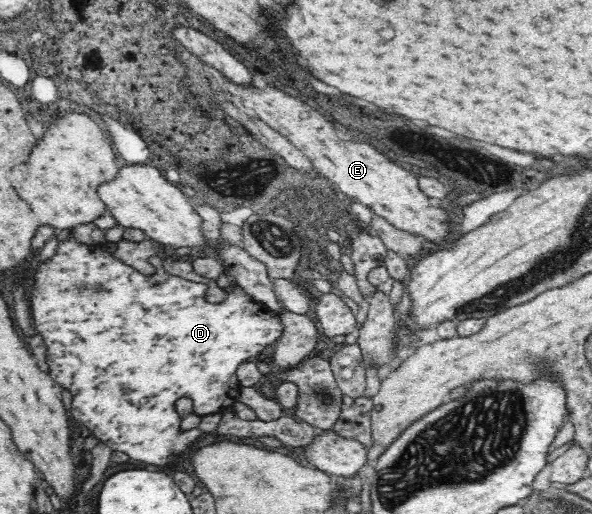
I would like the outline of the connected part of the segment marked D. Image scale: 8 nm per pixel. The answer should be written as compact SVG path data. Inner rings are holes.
M73 235L59 241L55 253L45 261L41 261L37 265L37 269L35 269L33 287L31 287L31 295L29 295L31 317L33 317L33 323L35 323L41 339L45 341L45 347L47 347L45 361L47 361L47 367L49 367L49 377L55 379L57 383L61 383L62 389L67 389L71 394L70 416L84 423L91 434L95 435L101 442L107 443L111 449L127 453L135 461L143 461L143 463L151 463L151 465L165 465L173 453L179 453L179 451L187 449L187 445L193 441L193 435L195 435L195 433L187 433L187 435L179 433L181 415L175 409L177 400L185 397L189 398L193 405L193 411L191 411L193 415L219 414L225 408L232 407L239 397L238 389L240 385L236 376L237 367L239 367L240 363L261 357L263 349L267 345L276 342L281 333L281 324L276 316L277 312L269 310L262 303L252 299L240 287L227 290L228 298L223 303L210 303L207 301L209 285L170 275L165 271L163 259L149 257L147 261L150 268L152 268L152 272L143 274L131 267L131 265L126 265L115 258L113 252L109 252L105 245L106 242L100 235L95 244L83 243Z

